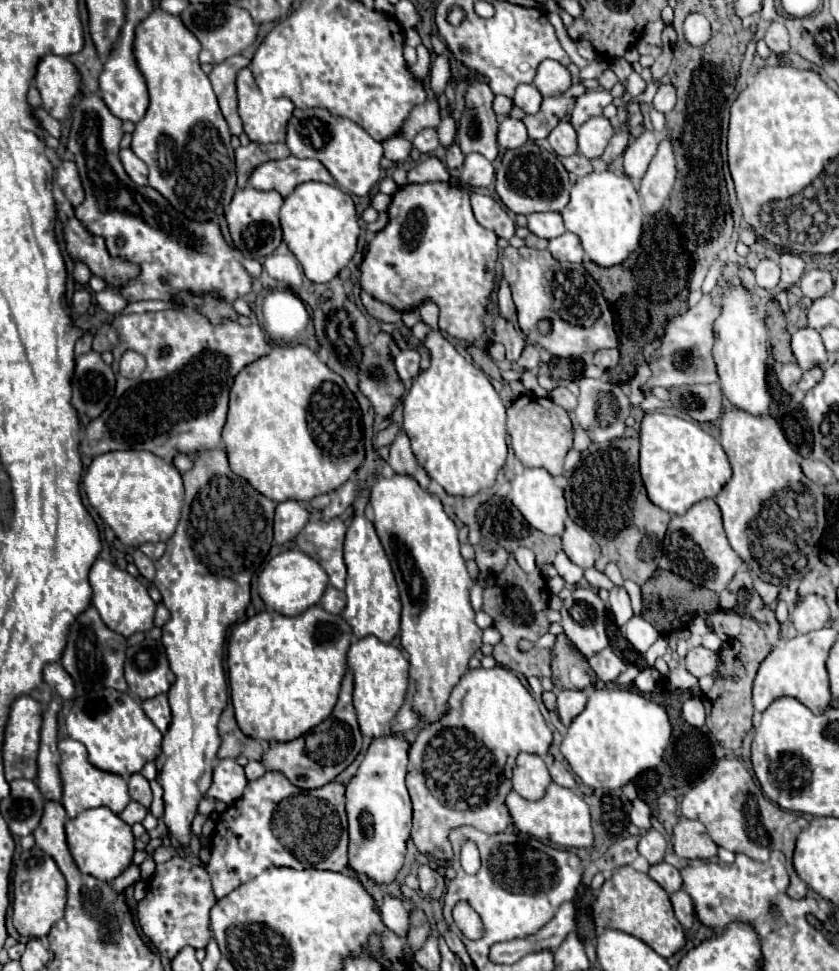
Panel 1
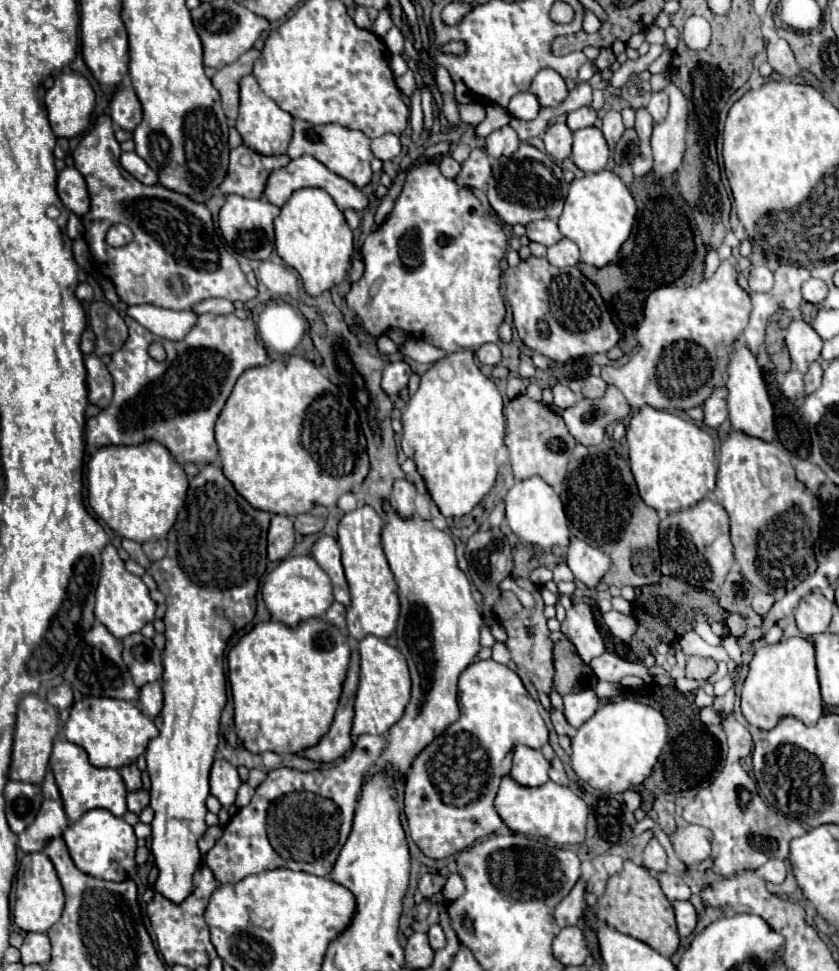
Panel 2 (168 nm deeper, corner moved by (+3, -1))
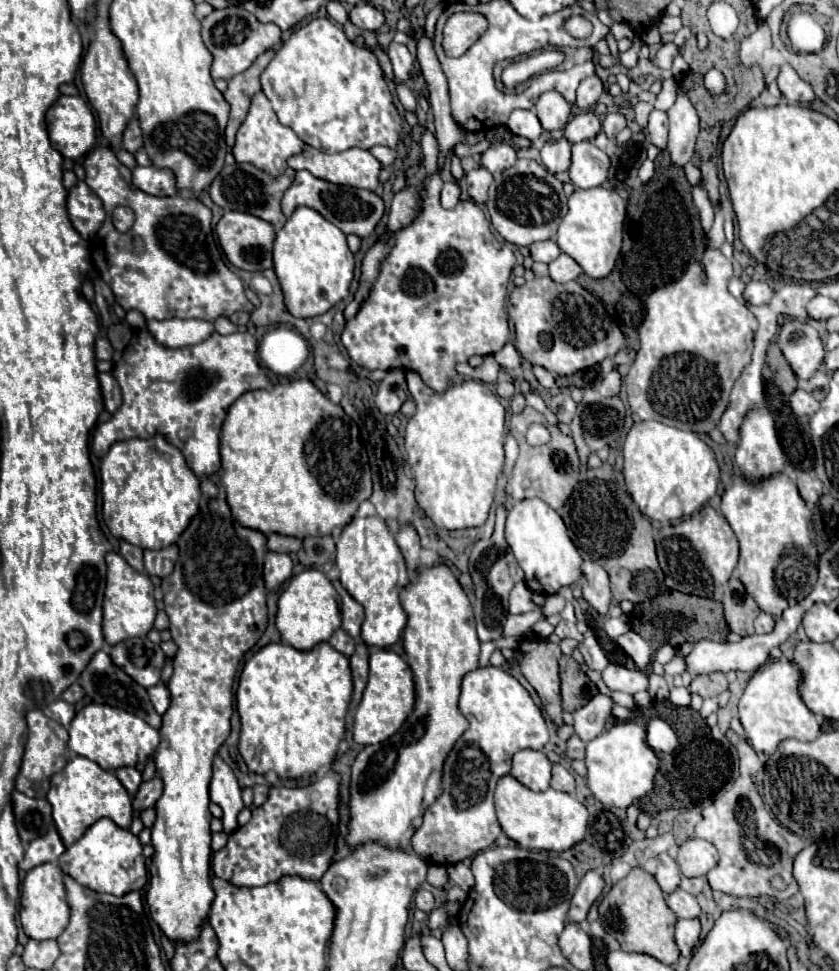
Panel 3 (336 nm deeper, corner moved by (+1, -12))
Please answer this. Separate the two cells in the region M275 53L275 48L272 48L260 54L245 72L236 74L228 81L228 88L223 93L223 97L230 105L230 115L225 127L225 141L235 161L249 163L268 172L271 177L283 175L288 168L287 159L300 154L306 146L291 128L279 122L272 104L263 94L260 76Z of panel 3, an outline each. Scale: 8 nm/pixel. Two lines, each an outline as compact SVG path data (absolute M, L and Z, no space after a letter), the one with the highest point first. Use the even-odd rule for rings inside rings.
M275 48L266 50L245 72L236 74L228 81L228 88L223 93L223 97L230 105L230 115L225 127L225 141L229 148L235 143L237 131L247 117L253 96L262 91L261 73L274 58L275 53Z
M259 91L252 98L247 117L241 123L235 143L230 150L237 163L249 163L264 172L268 172L271 177L277 177L283 175L287 170L287 159L295 154L300 154L305 146L303 140L300 140L291 128L283 126L279 122L267 96L263 94L263 91Z

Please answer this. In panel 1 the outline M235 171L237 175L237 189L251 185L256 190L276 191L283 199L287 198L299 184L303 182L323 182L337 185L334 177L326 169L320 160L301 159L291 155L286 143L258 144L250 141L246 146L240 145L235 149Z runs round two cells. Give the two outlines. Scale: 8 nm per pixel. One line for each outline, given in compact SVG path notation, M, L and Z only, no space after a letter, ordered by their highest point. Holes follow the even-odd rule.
M250 141L246 146L240 145L235 149L235 171L237 189L249 185L249 178L260 164L270 160L281 160L290 156L291 152L286 143L258 144Z
M290 155L257 166L249 178L249 185L264 192L276 191L285 199L299 184L311 181L337 185L320 160L301 159Z

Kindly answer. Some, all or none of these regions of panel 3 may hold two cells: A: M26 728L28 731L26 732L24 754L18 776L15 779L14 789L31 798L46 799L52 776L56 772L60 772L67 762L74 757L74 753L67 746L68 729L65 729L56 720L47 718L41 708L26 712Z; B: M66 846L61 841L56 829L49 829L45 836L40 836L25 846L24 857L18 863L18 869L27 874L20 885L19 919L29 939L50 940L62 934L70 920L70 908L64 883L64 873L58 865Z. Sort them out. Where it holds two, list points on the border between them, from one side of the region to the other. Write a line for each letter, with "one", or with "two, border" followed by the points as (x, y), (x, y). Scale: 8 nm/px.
A: one
B: two, border (57, 863), (39, 863), (27, 871)

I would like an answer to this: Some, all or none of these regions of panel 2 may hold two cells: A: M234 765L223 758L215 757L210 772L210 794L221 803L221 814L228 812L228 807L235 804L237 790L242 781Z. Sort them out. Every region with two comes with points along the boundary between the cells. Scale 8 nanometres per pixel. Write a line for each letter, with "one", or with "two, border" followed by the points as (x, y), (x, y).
A: one

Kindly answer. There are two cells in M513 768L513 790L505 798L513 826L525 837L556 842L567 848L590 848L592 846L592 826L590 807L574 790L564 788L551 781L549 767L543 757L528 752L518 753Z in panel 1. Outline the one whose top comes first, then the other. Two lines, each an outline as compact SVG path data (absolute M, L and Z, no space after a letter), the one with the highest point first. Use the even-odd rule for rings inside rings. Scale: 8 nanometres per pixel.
M528 752L518 753L513 768L513 789L526 800L540 800L551 783L549 767L543 757Z
M551 781L546 789L544 797L540 800L526 800L514 789L505 798L505 804L510 811L513 826L519 834L525 837L549 842L556 842L567 848L590 848L592 846L592 826L590 826L590 807L574 790L564 788Z

